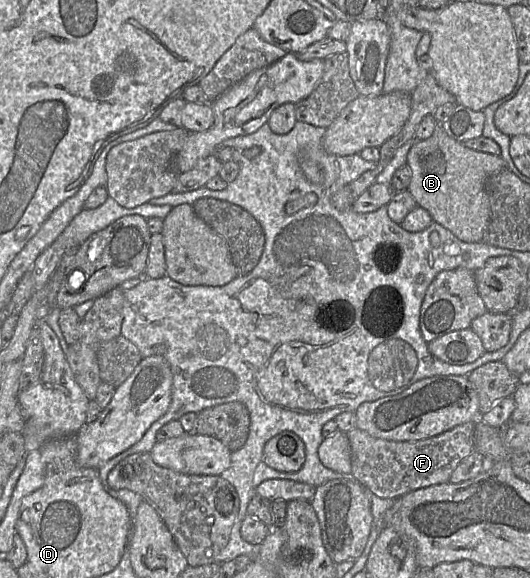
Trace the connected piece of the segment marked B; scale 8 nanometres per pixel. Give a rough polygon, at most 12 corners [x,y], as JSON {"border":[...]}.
{"border":[[437,123],[407,155],[407,190],[461,241],[482,241],[486,183],[507,167]]}

